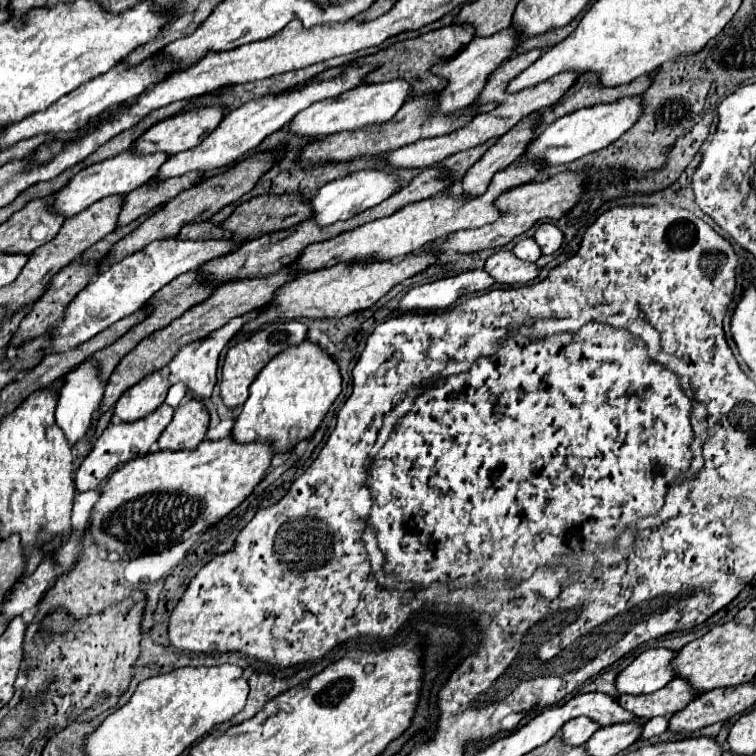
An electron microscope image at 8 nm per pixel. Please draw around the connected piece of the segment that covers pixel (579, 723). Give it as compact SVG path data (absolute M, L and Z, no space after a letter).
M572 718L568 720L562 730L560 730L560 738L564 744L568 746L582 746L600 726L596 722L592 722L590 718Z

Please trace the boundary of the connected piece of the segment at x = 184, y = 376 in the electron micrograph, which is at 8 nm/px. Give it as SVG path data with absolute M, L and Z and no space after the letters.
M248 314L244 316L238 316L238 318L232 318L228 324L224 324L222 328L218 328L216 332L212 332L210 336L202 338L202 340L196 340L196 342L190 342L188 346L184 346L182 350L176 352L176 356L172 358L172 362L168 364L170 372L176 374L178 380L182 380L188 390L194 394L194 398L198 400L206 400L212 396L212 388L216 384L216 368L218 368L218 356L220 356L220 350L230 342L230 338L242 328L244 320L248 320Z

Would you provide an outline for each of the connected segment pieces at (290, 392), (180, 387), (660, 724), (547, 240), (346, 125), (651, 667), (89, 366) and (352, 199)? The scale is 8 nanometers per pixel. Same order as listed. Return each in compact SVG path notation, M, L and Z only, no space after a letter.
M306 338L296 348L274 356L256 376L250 386L250 398L242 406L230 436L240 444L264 442L270 444L274 452L290 452L298 442L316 432L326 412L340 396L340 390L342 376L336 362L328 352Z
M176 382L176 384L172 384L172 386L170 386L168 396L166 396L166 402L168 402L172 408L176 408L176 406L182 402L182 398L184 398L184 396L186 396L186 388L184 388L184 384Z
M652 718L652 720L648 720L644 726L642 726L642 734L640 734L640 738L642 740L648 740L648 738L652 738L652 736L658 736L658 734L662 734L664 730L666 730L666 726L668 726L668 718Z
M542 222L542 224L536 226L534 240L538 242L542 254L556 252L560 248L560 244L562 244L562 238L564 238L562 232L554 224L550 224L550 222Z
M394 80L394 82L384 82L384 84L360 84L336 98L314 102L306 110L298 112L290 122L290 130L298 136L318 138L318 136L330 136L342 130L354 132L368 126L386 124L400 110L408 94L410 94L410 84L406 84L404 80Z
M652 648L642 652L626 666L614 680L614 688L620 694L650 694L662 688L668 680L674 678L668 668L668 660L674 656L672 650Z
M84 360L78 368L74 368L66 376L66 382L64 382L64 386L60 390L60 396L58 396L56 424L62 428L62 432L64 432L64 436L66 436L70 446L80 442L88 434L92 418L94 418L94 412L98 412L98 408L102 404L102 398L104 398L102 394L104 394L104 388L102 388L102 382L98 378L98 370L96 370L96 366L90 360Z
M360 170L354 172L350 176L338 178L334 182L328 182L326 186L322 186L316 196L310 200L310 210L312 210L312 220L316 222L316 226L326 228L338 220L348 220L360 212L364 212L366 208L372 208L376 204L380 204L382 200L386 200L388 196L392 196L398 190L398 180L392 174L386 174L382 170Z

